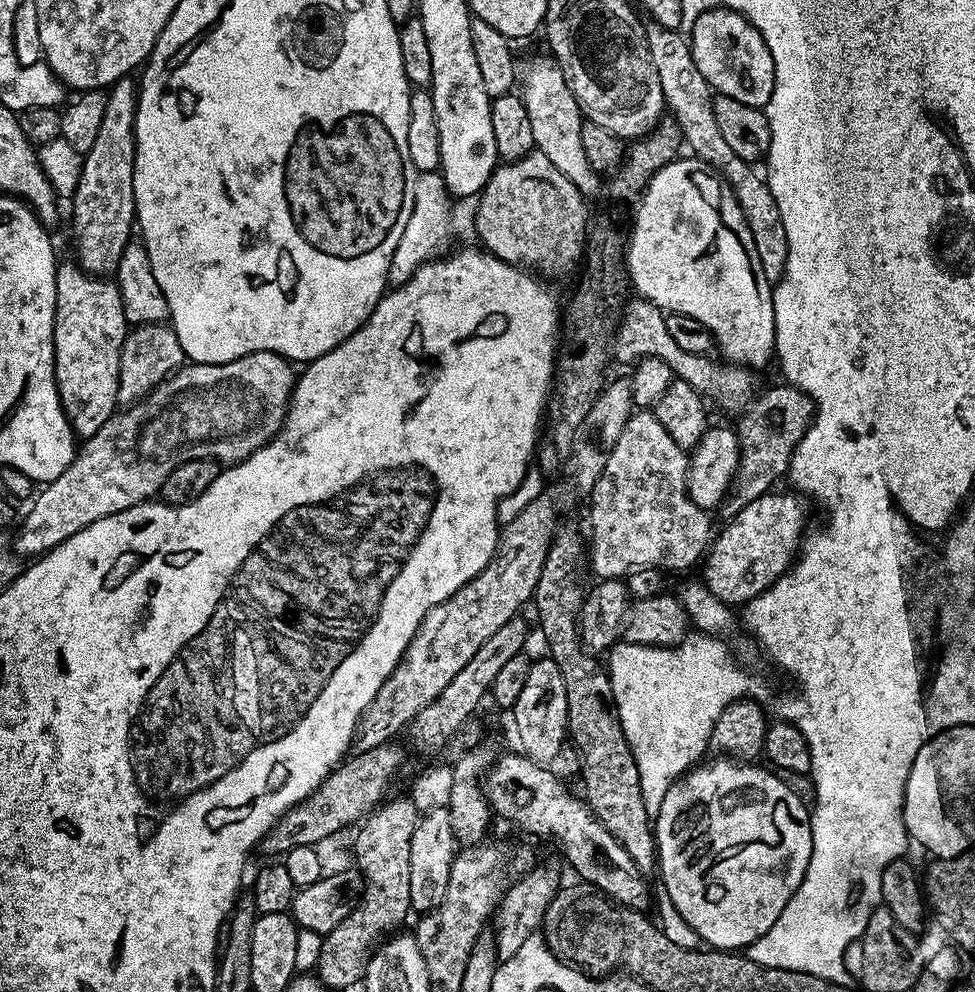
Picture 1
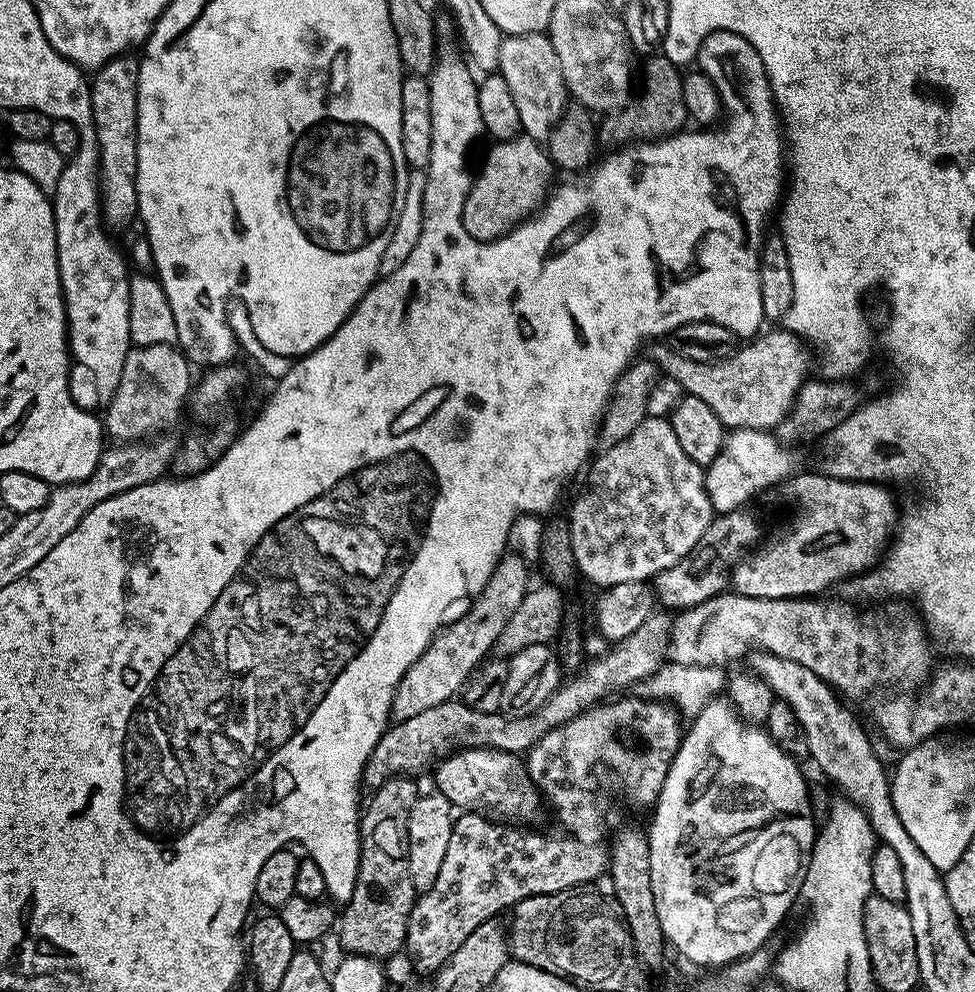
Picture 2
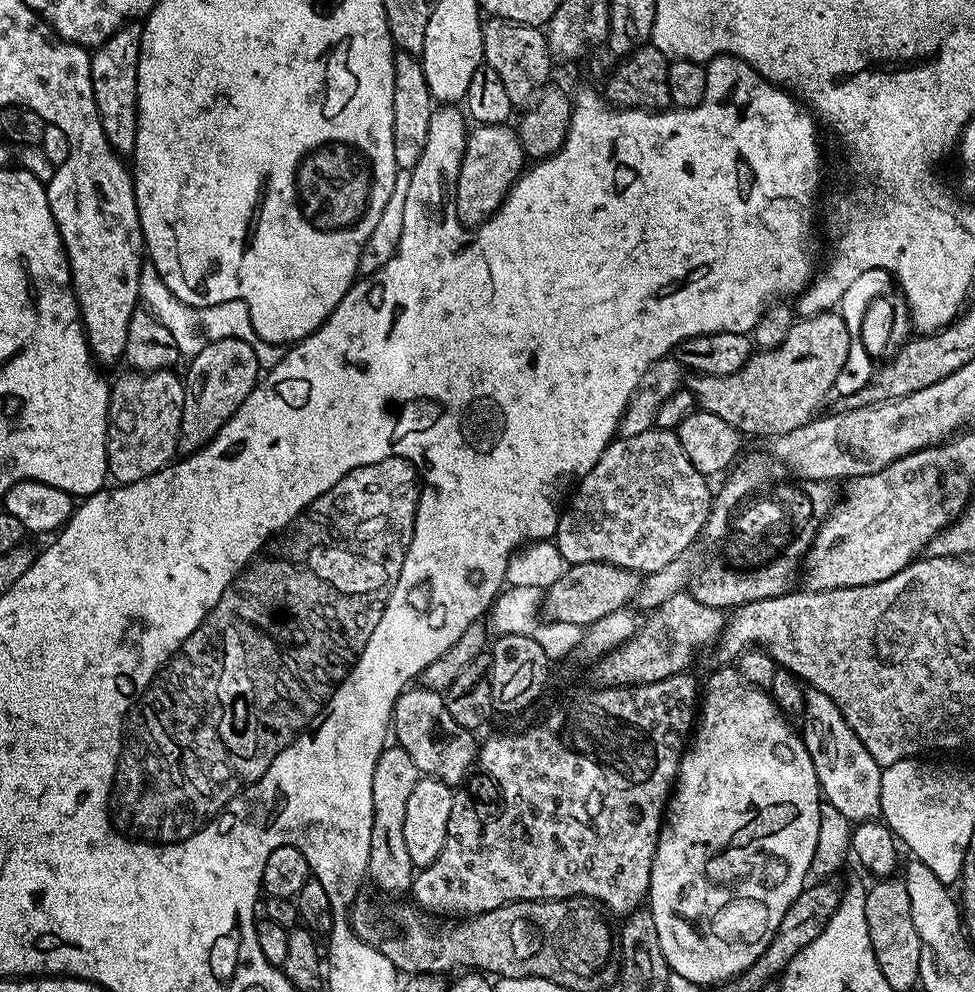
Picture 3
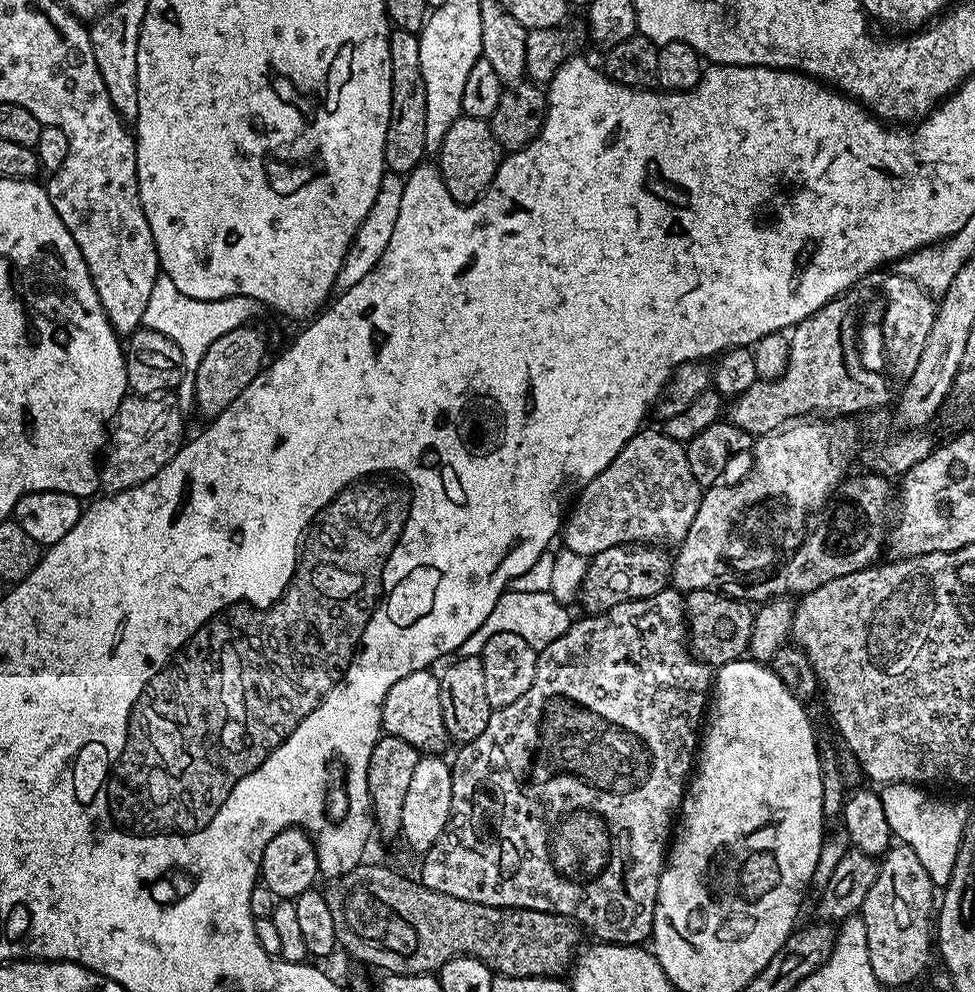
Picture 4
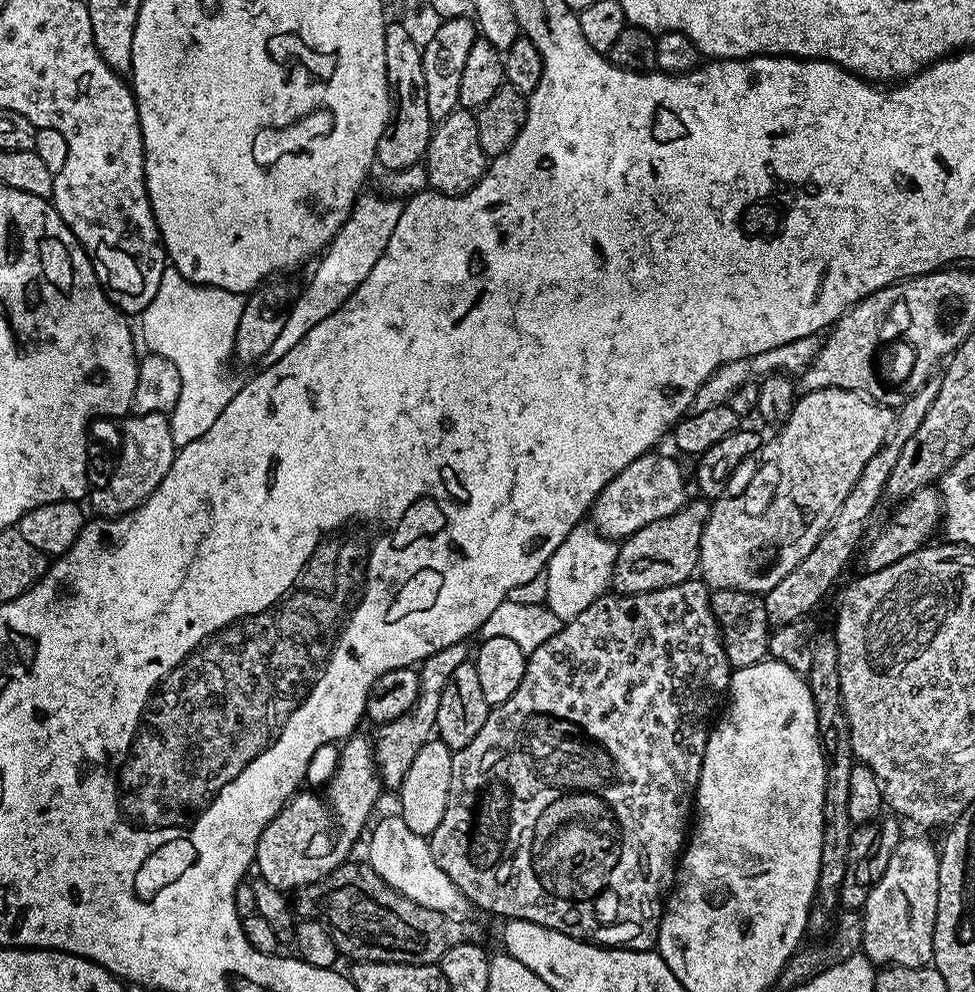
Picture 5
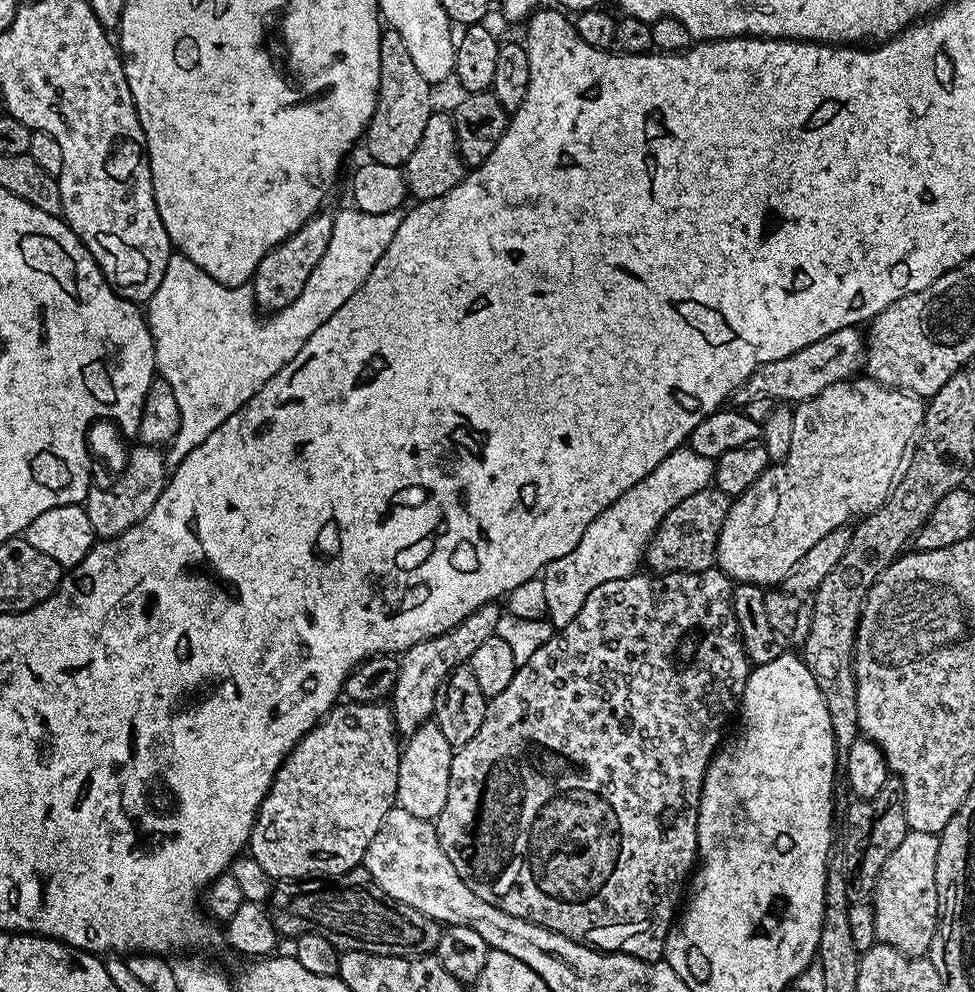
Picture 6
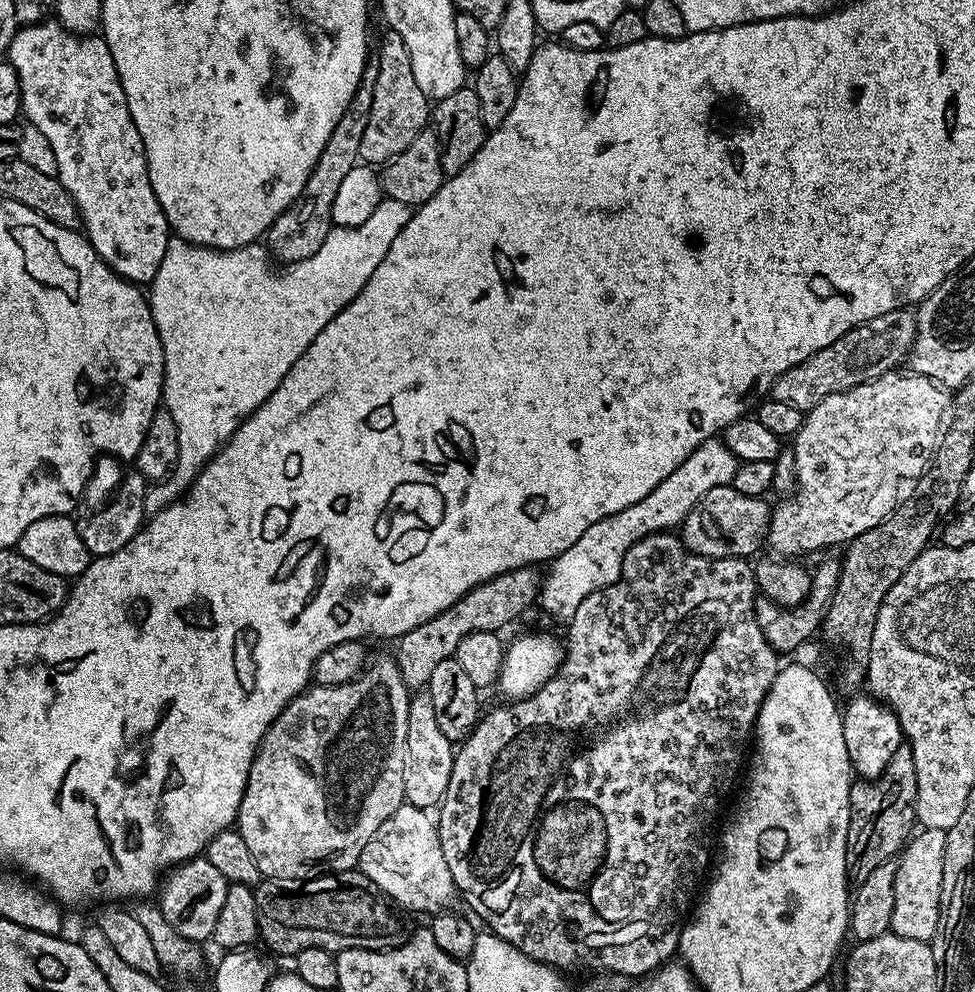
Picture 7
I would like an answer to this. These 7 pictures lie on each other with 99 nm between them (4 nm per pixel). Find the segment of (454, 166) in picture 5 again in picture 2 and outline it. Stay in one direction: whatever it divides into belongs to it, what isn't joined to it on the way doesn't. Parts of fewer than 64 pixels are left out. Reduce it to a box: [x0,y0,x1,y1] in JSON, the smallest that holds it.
[462,134,553,240]

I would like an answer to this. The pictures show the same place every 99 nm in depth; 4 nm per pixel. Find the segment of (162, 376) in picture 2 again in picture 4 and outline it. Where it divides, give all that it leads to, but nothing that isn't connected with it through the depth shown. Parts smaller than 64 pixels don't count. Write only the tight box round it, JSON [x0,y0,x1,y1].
[98,394,185,493]

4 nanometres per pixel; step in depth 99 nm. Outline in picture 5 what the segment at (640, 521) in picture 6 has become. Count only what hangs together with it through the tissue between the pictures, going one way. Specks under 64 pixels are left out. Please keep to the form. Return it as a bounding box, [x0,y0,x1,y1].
[546,526,618,622]

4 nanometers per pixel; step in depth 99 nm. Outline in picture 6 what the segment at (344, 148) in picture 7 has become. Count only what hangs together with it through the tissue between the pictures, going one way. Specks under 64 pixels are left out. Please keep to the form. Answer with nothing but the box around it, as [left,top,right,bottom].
[250,211,333,313]

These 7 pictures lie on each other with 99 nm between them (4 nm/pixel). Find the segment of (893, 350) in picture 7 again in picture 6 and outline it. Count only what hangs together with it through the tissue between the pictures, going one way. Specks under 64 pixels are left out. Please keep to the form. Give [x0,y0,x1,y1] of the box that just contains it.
[731,328,866,406]

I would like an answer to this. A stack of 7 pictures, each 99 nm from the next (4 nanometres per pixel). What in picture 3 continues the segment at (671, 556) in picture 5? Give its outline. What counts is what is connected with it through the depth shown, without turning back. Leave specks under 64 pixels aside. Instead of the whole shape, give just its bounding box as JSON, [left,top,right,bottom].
[543,562,640,628]

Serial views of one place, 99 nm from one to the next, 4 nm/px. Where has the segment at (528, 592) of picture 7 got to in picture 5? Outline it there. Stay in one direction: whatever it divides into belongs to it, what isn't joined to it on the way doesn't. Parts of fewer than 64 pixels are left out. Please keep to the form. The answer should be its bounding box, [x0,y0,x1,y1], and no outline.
[374,642,470,790]

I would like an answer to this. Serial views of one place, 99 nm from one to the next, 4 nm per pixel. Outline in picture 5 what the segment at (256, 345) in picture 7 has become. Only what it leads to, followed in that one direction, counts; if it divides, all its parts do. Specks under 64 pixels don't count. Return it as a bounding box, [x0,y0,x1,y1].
[138,194,404,449]

